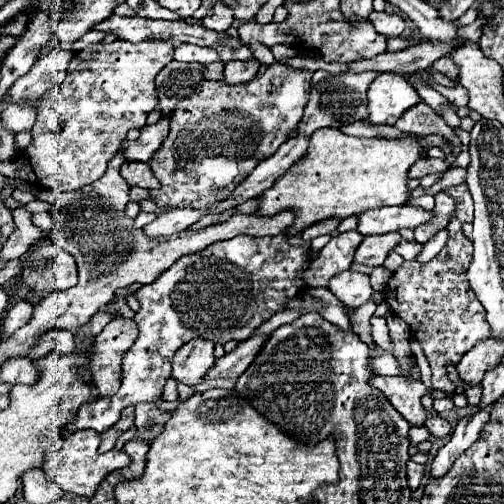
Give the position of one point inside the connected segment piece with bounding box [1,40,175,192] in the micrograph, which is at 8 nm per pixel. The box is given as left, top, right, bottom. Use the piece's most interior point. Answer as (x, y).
(110, 89)

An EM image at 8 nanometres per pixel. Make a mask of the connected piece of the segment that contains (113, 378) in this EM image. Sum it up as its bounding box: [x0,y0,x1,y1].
[91,318,137,396]

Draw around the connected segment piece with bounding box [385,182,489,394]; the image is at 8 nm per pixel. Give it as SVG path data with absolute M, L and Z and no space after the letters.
M463 182L447 188L445 192L455 200L455 214L447 224L449 240L445 248L427 264L405 262L387 282L385 300L399 318L409 322L413 338L421 344L431 364L433 386L451 394L455 392L455 386L447 378L445 368L449 364L457 364L459 358L467 354L477 342L489 338L489 324L485 322L485 310L481 302L477 302L477 296L473 294L467 280L473 244L469 238L465 238L461 226L465 222L473 222L473 200L469 188Z

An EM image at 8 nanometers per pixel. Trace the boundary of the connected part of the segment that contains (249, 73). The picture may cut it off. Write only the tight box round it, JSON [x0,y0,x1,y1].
[225,60,261,84]

